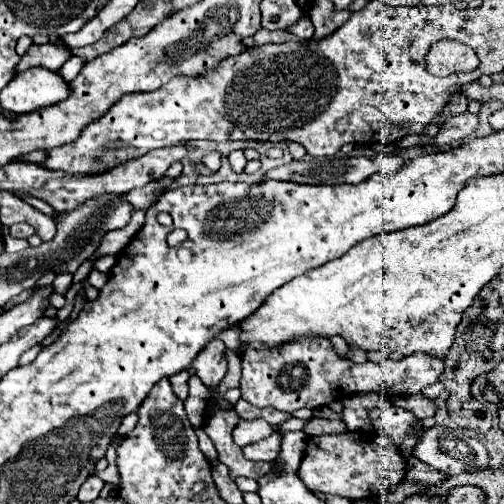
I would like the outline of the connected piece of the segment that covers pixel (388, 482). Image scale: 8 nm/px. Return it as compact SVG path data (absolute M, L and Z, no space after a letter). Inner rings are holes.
M358 432L310 436L298 470L300 480L312 492L338 494L348 500L360 500L380 490L388 490L390 486L396 486L404 474L406 474L406 458L400 454L398 446L394 446L388 440L386 456L382 456L370 444L364 444Z

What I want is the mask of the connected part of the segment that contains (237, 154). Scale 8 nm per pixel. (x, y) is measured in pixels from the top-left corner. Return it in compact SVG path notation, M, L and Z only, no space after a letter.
M243 150L232 151L228 156L228 160L231 164L232 169L236 173L242 173L244 171L244 168L245 168L246 163L247 163L247 159L244 155Z

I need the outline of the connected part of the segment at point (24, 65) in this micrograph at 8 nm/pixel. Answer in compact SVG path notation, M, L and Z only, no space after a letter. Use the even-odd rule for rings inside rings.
M32 44L32 46L28 48L28 52L20 58L20 62L18 62L18 66L16 66L16 74L18 74L18 72L24 72L24 70L28 70L28 68L32 68L32 66L42 66L42 68L46 68L46 70L56 72L70 56L72 56L70 50L58 48L58 46L54 46L54 44L42 44L42 46Z

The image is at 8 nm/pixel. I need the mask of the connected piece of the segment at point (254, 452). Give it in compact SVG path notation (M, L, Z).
M276 432L260 442L254 442L254 444L248 444L242 448L244 456L252 462L270 462L276 458L278 450L280 450L280 438Z

